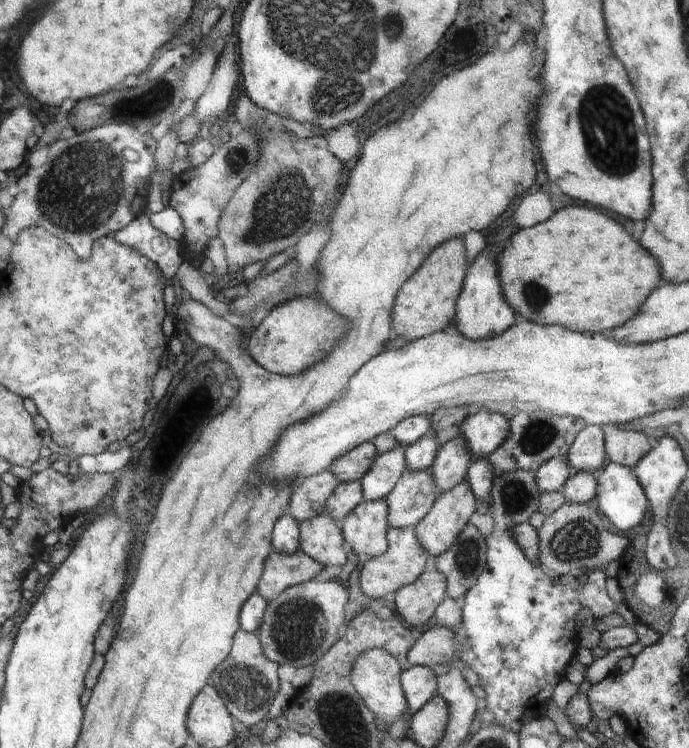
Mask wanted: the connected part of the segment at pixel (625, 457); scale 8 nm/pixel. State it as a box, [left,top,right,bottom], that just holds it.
[602,426,655,468]

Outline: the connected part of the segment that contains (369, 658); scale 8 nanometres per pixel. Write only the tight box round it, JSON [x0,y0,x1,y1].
[350,648,408,726]

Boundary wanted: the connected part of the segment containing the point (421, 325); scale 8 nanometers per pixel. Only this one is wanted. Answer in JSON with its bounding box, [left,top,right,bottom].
[392,238,466,342]

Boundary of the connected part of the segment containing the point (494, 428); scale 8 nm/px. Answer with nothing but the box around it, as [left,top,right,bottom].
[460,410,509,458]

